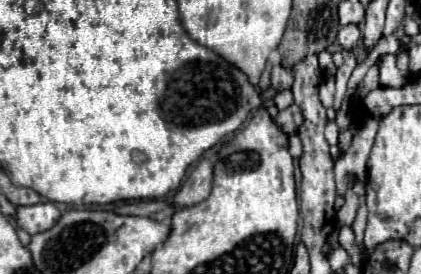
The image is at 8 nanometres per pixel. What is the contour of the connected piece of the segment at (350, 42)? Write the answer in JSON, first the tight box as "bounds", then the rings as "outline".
{"bounds":[338,25,362,51],"outline":[[[344,25],[338,31],[338,43],[344,51],[354,51],[362,43],[362,33],[356,25]]]}

